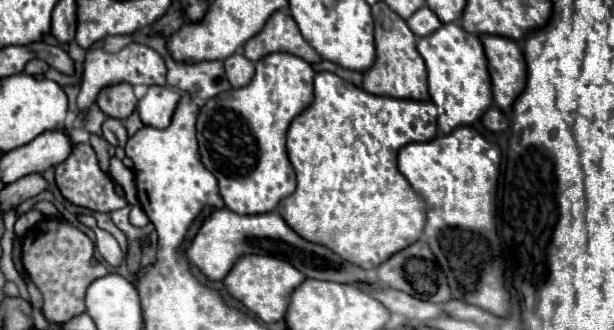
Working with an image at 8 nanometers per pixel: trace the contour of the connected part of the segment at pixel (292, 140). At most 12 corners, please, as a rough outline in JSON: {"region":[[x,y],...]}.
{"region":[[329,71],[291,121],[277,211],[361,269],[423,235],[399,173],[431,101]]}

